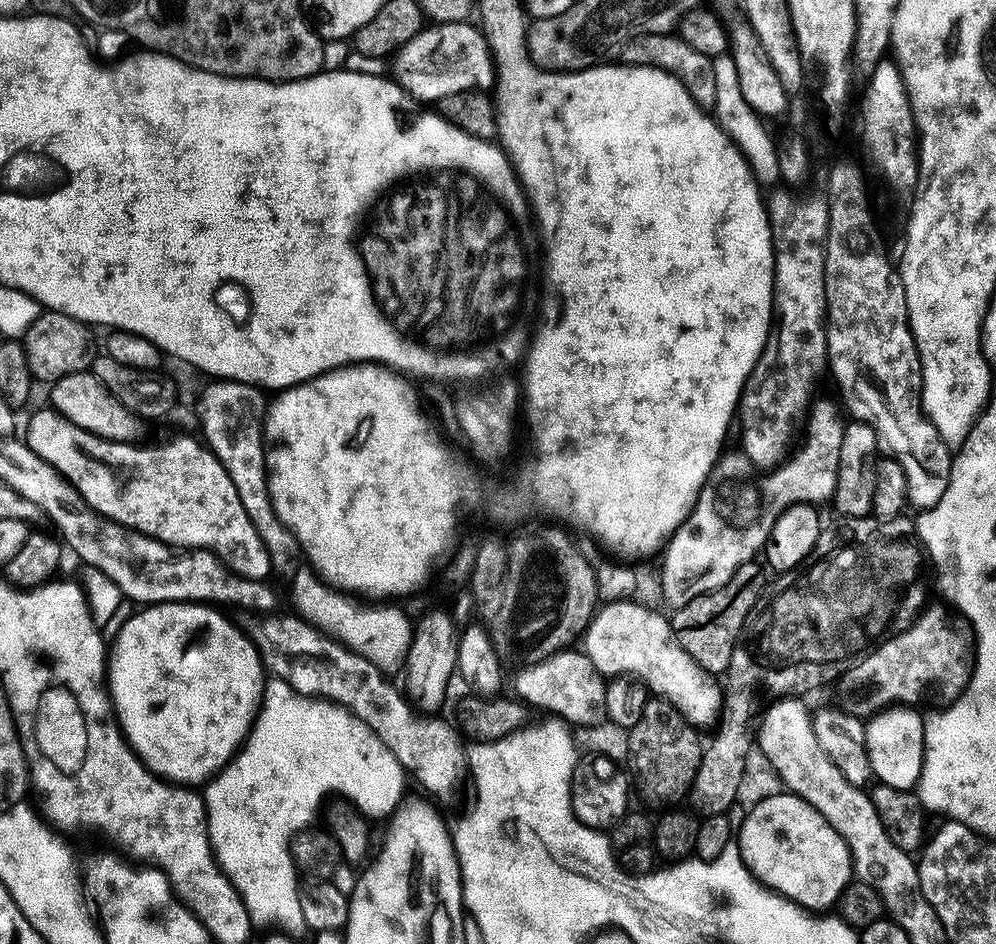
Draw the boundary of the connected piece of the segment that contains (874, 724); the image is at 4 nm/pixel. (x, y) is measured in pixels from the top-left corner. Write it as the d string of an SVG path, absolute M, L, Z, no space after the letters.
M888 706L883 710L877 711L865 723L864 737L866 738L873 777L881 784L912 790L917 787L920 771L924 765L925 717L923 715L919 716L912 709L915 707L896 707L898 706Z

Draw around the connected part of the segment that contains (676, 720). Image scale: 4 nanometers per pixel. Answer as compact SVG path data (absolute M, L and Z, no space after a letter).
M663 698L649 699L642 710L642 718L627 733L628 752L632 755L634 784L652 804L676 806L680 799L692 791L692 783L700 769L704 748L695 727L685 720L683 714Z

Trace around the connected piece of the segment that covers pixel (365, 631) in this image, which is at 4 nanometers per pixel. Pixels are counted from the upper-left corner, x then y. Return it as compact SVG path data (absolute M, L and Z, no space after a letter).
M302 566L298 574L291 579L292 604L295 615L311 624L312 627L331 636L337 644L344 645L351 652L376 662L379 656L392 656L396 664L403 665L412 645L414 624L408 621L408 616L396 606L368 606L363 608L351 595L345 594L330 584L324 583L311 567Z

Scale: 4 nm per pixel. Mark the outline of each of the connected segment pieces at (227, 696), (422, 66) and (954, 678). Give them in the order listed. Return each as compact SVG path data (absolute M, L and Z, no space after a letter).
M169 602L166 604L149 604L141 607L116 632L116 641L111 641L110 651L106 656L106 683L108 695L112 697L112 711L116 713L116 722L124 739L128 741L136 757L144 763L154 775L165 782L177 786L200 786L219 776L237 752L244 746L248 733L251 732L256 716L260 712L260 704L264 700L266 669L260 661L260 651L256 649L252 639L243 627L235 628L215 607L204 602Z
M433 23L425 26L391 57L391 75L396 83L417 102L439 102L450 94L491 89L494 84L494 57L483 31L473 24Z
M925 607L913 620L905 632L890 636L877 643L863 660L852 665L838 681L838 687L844 692L852 692L856 699L855 711L860 714L875 713L885 706L891 705L896 698L904 702L916 702L919 696L929 696L936 702L951 702L961 696L970 682L974 667L974 631L972 625L963 615L951 616L944 608Z

